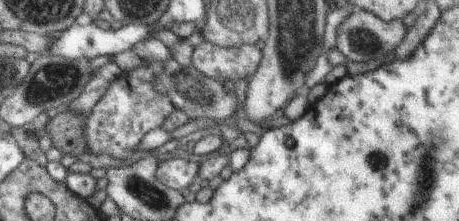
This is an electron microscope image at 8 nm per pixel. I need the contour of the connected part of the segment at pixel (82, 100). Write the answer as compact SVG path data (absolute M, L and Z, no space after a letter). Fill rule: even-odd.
M115 62L104 64L94 73L89 83L82 89L81 95L71 102L68 108L87 118L91 109L103 97L111 82L119 78L120 75L121 69Z

